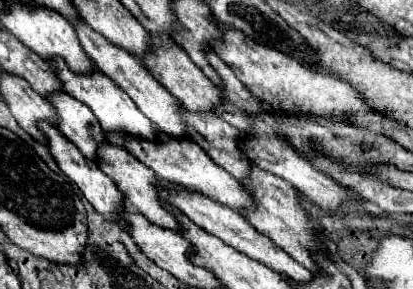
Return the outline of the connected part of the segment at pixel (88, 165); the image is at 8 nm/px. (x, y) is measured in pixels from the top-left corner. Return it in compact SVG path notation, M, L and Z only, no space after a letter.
M39 122L39 130L43 132L43 136L47 138L47 146L49 146L49 152L53 156L53 160L57 162L57 166L61 168L61 172L73 180L77 184L77 188L83 192L83 196L91 202L91 206L95 210L99 210L99 214L103 214L107 220L115 222L115 206L119 206L119 202L125 202L123 196L117 194L117 186L111 178L107 178L107 174L103 174L99 170L99 166L95 166L93 160L89 158L83 158L83 154L79 154L79 150L75 150L75 146L71 146L71 142L67 142L67 138L63 134L59 134L57 128L49 126L47 122Z

